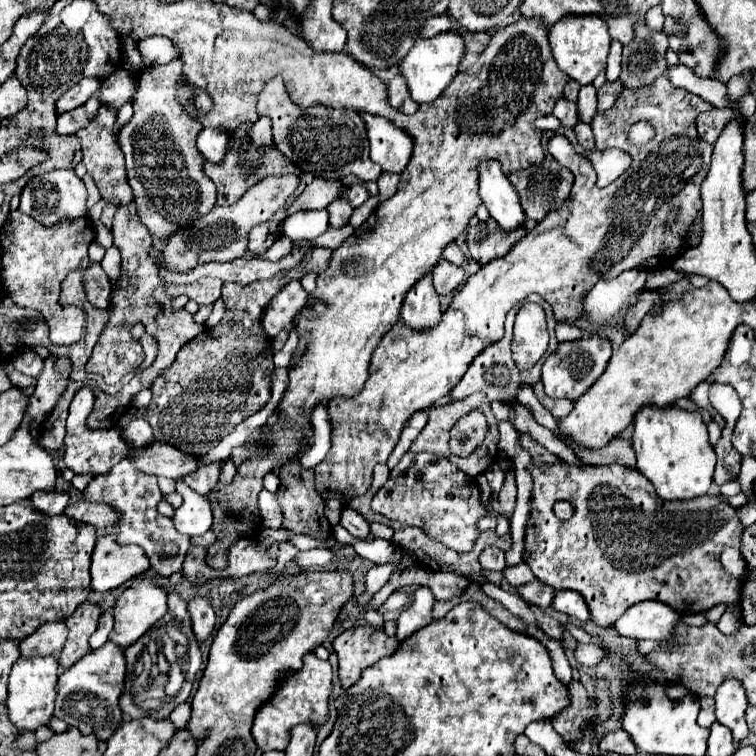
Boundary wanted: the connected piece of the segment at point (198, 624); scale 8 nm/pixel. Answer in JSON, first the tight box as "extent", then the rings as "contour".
{"extent":[189,597,215,641],"contour":[[[193,597],[189,601],[189,615],[193,621],[193,633],[197,641],[205,641],[215,625],[215,611],[207,597]]]}

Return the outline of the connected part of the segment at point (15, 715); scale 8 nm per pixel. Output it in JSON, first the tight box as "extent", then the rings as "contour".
{"extent":[9,655,59,731],"contour":[[[53,655],[45,657],[19,657],[9,675],[9,719],[19,729],[35,731],[39,725],[47,725],[53,715],[53,703],[55,703],[55,687],[59,679],[59,661]]]}

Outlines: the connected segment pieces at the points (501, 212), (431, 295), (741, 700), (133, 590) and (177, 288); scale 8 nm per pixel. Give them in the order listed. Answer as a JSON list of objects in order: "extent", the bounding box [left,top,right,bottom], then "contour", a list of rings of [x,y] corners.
[{"extent":[479,159,525,231],"contour":[[[497,159],[479,163],[479,195],[491,217],[507,231],[517,229],[525,221],[525,213],[519,205],[519,197],[511,181],[501,171]]]},{"extent":[401,273,441,329],"contour":[[[427,273],[405,295],[401,319],[413,329],[429,329],[439,323],[439,317],[441,317],[439,295],[435,293],[431,273]]]},{"extent":[715,679,749,743],"contour":[[[735,679],[723,681],[715,693],[715,717],[719,723],[727,725],[733,731],[735,743],[745,739],[749,735],[749,727],[745,721],[745,709],[747,709],[747,697],[743,693],[743,687]]]},{"extent":[109,577,167,647],"contour":[[[135,577],[131,587],[121,593],[121,597],[115,603],[115,627],[109,635],[111,641],[115,641],[119,647],[127,647],[135,643],[155,621],[159,621],[167,613],[167,593],[153,583],[151,577]]]},{"extent":[163,279,221,305],"contour":[[[203,279],[203,281],[197,281],[195,285],[167,285],[167,283],[163,283],[163,287],[167,289],[169,295],[179,297],[185,293],[185,295],[189,295],[189,299],[197,301],[199,305],[209,305],[221,297],[221,281],[219,279]]]}]

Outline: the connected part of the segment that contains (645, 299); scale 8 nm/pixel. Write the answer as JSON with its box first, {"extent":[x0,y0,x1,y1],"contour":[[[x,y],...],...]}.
{"extent":[625,291,659,333],"contour":[[[643,291],[637,305],[631,309],[631,313],[625,317],[625,323],[627,323],[627,331],[633,333],[635,331],[635,321],[639,323],[655,305],[659,305],[659,295],[657,291]]]}

